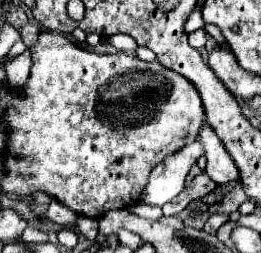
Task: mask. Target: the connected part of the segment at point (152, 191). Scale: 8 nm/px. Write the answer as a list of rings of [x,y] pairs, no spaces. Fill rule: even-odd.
[[[194,141],[184,149],[168,155],[164,161],[160,161],[150,173],[150,181],[144,189],[144,195],[140,197],[140,203],[162,207],[176,195],[180,195],[186,185],[186,175],[202,155],[204,155],[202,145]]]

